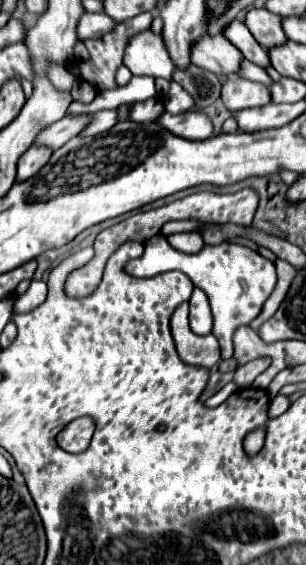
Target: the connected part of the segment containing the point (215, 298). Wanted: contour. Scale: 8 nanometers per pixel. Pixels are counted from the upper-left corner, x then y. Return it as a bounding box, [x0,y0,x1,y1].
[126,233,276,359]

